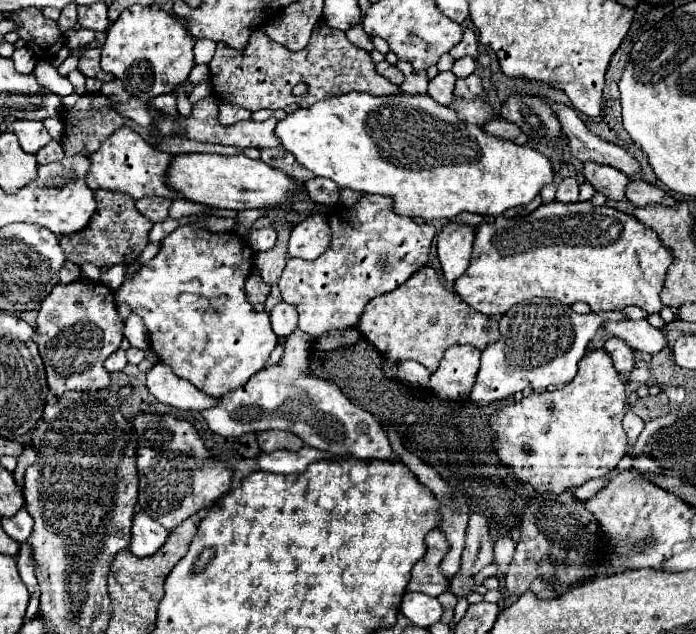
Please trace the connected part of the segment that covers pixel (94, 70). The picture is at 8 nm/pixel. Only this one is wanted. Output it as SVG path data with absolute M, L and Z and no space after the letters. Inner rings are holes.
M99 47L87 49L85 55L83 55L81 61L79 61L79 71L81 71L85 77L93 77L93 79L99 79L99 81L103 81L103 83L113 81L115 77L109 75L109 73L105 73L105 71L101 69L99 59L101 59L101 49L99 49Z

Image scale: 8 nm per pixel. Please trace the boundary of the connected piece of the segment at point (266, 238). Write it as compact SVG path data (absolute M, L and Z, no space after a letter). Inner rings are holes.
M259 229L259 231L253 231L247 237L247 243L255 251L269 251L275 245L275 241L277 241L277 231L275 229Z

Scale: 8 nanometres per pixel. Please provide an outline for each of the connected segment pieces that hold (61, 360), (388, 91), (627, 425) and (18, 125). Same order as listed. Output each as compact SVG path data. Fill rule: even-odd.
M77 279L73 283L59 283L53 287L39 309L37 333L33 335L45 363L51 395L61 399L67 391L89 393L109 387L111 379L103 361L119 349L121 339L123 323L117 317L113 291L101 281Z
M319 21L313 27L311 39L305 49L301 51L289 51L281 43L275 43L261 31L253 31L249 37L249 47L245 51L233 51L225 43L217 43L217 51L209 63L211 69L211 81L213 81L213 93L223 99L237 103L249 111L259 109L285 109L287 105L297 103L299 107L311 107L313 103L333 97L361 91L375 97L381 95L395 95L401 89L391 83L387 77L379 75L375 71L375 63L371 61L369 53L355 47L345 33L327 27L323 21ZM297 83L307 83L309 93L303 97L293 95L293 87Z
M627 411L627 413L625 413L625 417L623 417L623 429L625 429L627 439L629 439L627 453L633 453L631 447L635 445L635 441L637 441L637 437L639 437L639 433L643 431L643 427L645 427L645 423L643 423L641 417L637 417L633 411Z
M13 121L13 131L27 153L37 153L51 141L51 135L43 127L43 121Z

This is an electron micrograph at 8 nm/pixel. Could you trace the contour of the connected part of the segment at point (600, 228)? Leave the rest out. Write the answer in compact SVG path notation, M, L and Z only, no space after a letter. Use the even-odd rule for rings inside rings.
M591 201L583 203L549 203L541 205L523 217L497 217L495 223L481 223L475 227L473 257L469 269L455 281L455 293L473 309L485 315L507 313L513 305L533 297L555 297L565 305L585 301L595 313L621 309L625 305L641 307L647 313L659 313L665 305L659 299L665 271L673 257L665 249L655 231L647 229L641 221L625 215L607 205L593 207Z

